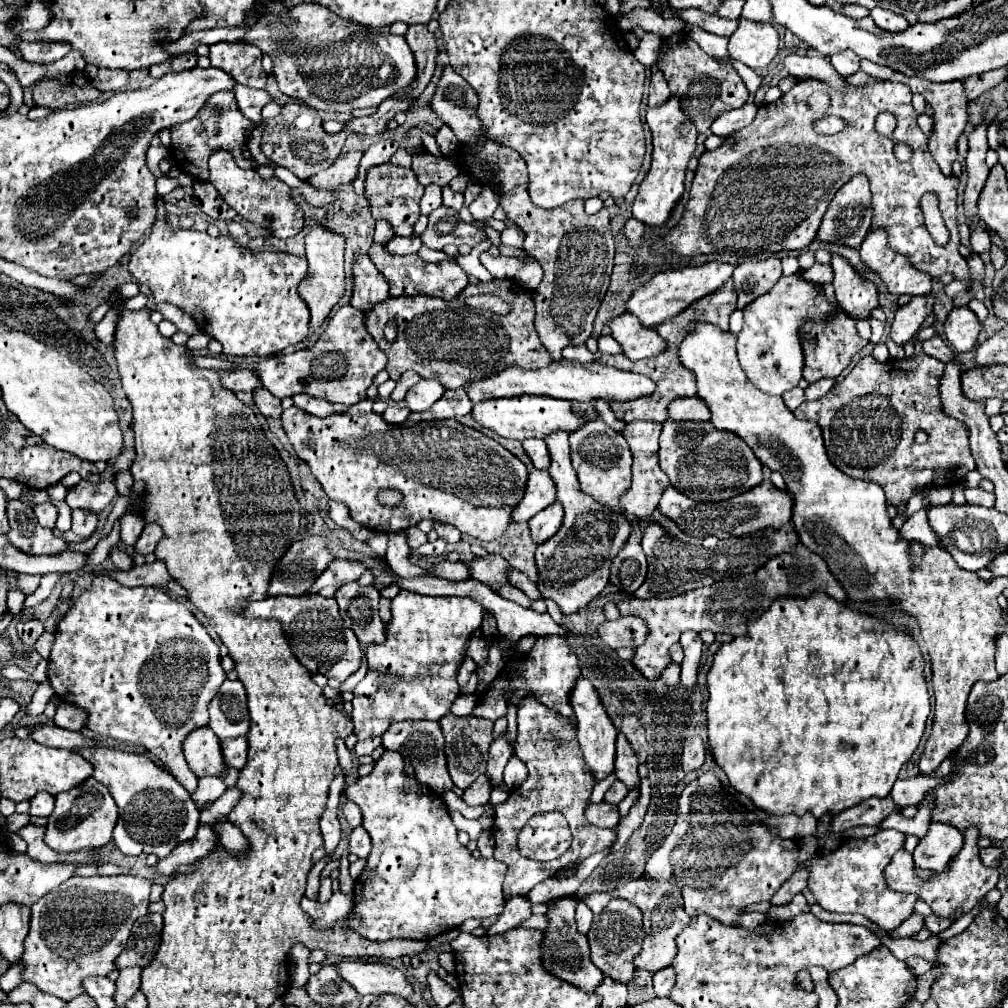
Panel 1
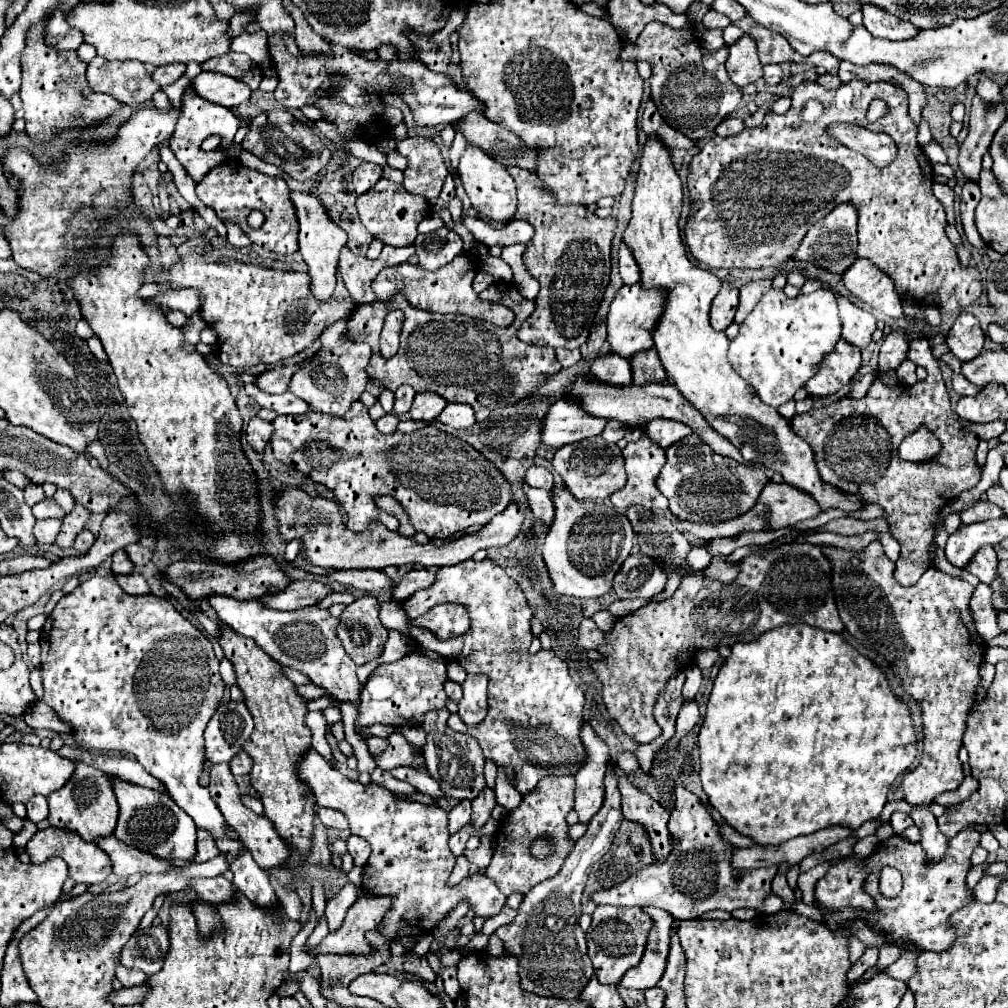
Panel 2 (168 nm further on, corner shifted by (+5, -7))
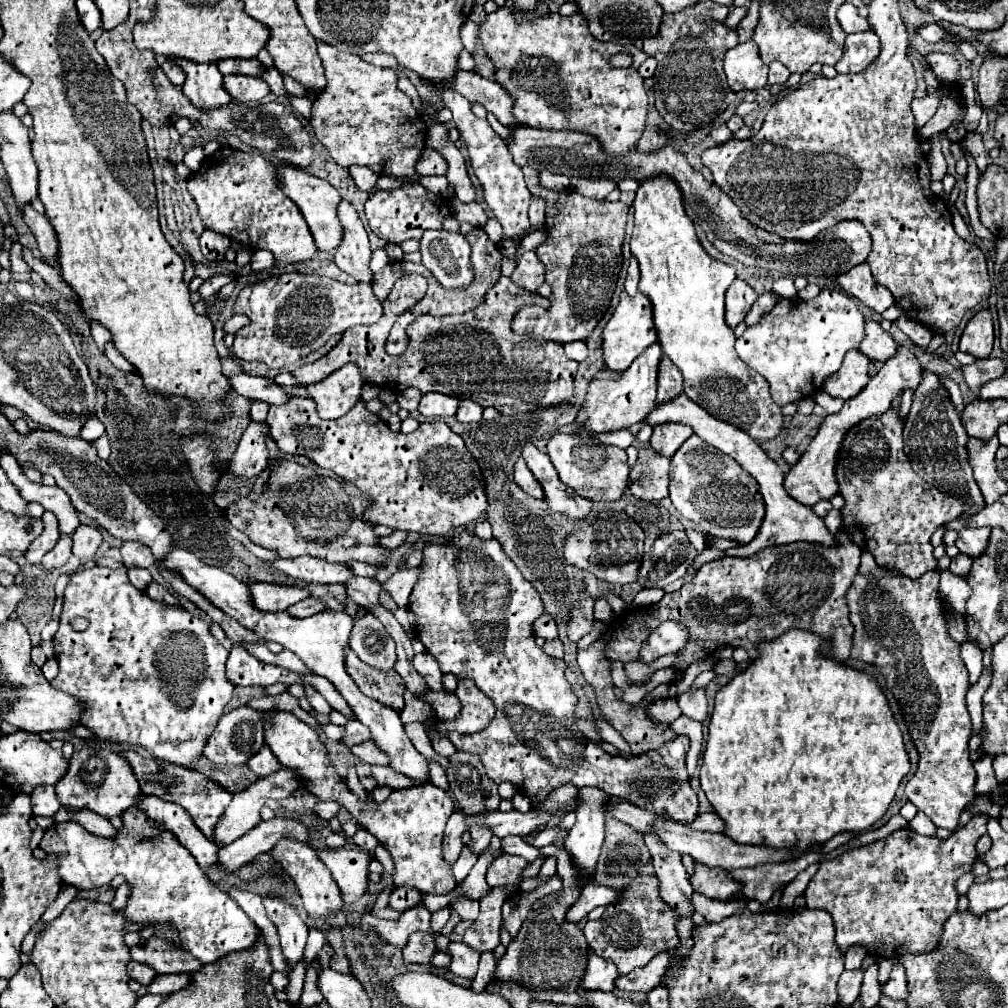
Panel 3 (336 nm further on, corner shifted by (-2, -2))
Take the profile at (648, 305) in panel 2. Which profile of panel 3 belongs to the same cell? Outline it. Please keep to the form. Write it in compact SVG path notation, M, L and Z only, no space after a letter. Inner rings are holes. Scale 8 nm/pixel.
M628 293L620 295L620 303L616 305L614 315L610 317L608 325L604 327L602 333L604 339L604 365L608 369L614 371L624 371L628 369L628 365L644 353L644 349L648 349L652 343L656 343L656 329L652 325L652 303L646 295L636 293L634 297L630 297Z

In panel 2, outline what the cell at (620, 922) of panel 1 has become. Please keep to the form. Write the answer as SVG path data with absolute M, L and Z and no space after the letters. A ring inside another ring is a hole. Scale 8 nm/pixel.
M597 906L597 910L593 912L591 928L587 930L587 948L599 982L617 984L629 968L639 964L651 928L653 928L653 920L641 908Z

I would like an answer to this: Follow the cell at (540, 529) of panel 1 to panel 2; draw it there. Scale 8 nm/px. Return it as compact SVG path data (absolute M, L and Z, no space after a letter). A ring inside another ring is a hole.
M523 484L523 492L529 500L529 506L533 510L533 514L543 520L545 524L551 524L553 522L553 516L555 516L555 506L553 506L553 500L551 500L551 494L547 490L539 490L539 488L531 488L527 484Z

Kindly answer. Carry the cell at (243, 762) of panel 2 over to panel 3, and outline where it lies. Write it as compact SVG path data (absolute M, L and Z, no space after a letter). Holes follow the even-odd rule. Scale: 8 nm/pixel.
M264 745L254 757L250 757L248 767L250 767L250 771L254 771L258 777L268 777L270 773L274 773L274 771L280 769L278 759L274 757L274 753L270 753L270 747L268 747L268 745Z

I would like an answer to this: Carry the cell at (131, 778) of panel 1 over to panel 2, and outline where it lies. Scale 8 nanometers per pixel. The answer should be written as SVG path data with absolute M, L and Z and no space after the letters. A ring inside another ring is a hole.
M115 780L115 796L119 802L119 822L115 828L115 836L137 850L149 852L161 858L181 858L193 860L195 858L195 832L197 826L191 818L175 806L175 802L157 790L149 790L143 786L135 786L123 780Z

